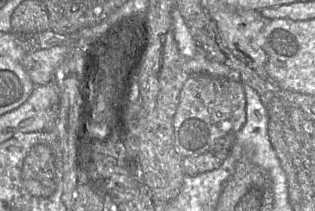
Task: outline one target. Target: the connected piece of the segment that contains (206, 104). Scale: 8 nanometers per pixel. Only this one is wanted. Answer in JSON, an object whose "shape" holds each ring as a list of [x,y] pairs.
{"shape":[[[190,74],[179,95],[173,117],[174,142],[185,158],[210,151],[214,141],[228,134],[236,134],[246,121],[246,97],[243,83],[234,78],[220,78],[208,74]]]}

